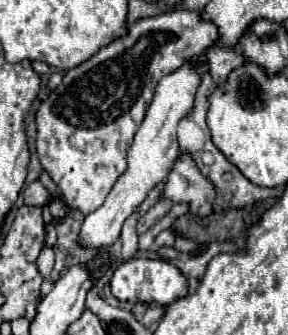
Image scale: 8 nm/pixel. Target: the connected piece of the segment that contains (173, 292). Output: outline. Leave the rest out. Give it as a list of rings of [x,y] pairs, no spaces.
[[[129,260],[125,264],[121,264],[113,278],[111,278],[111,292],[119,302],[141,302],[141,304],[157,304],[157,306],[167,306],[171,302],[175,302],[177,298],[187,294],[187,278],[183,276],[183,272],[173,266],[167,260]]]

